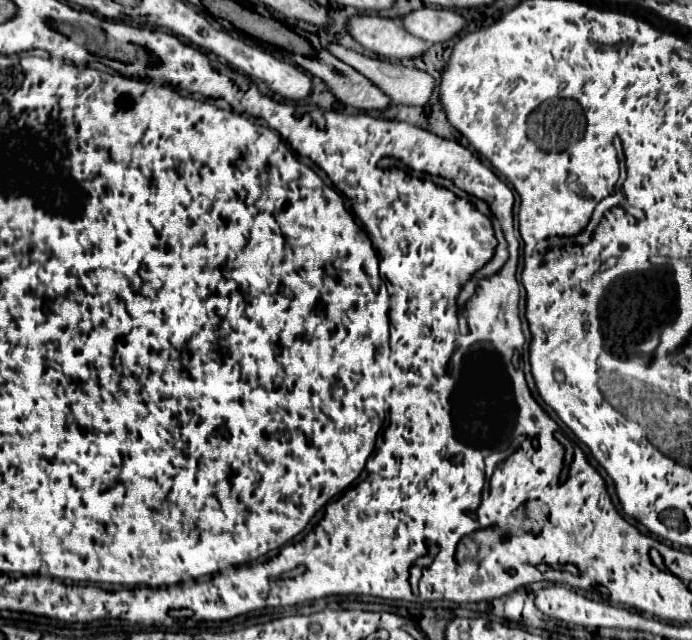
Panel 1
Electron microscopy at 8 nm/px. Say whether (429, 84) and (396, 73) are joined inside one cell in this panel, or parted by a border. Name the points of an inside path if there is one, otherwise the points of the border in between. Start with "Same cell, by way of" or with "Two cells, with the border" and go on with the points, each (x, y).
Same cell, by way of (413, 84)

